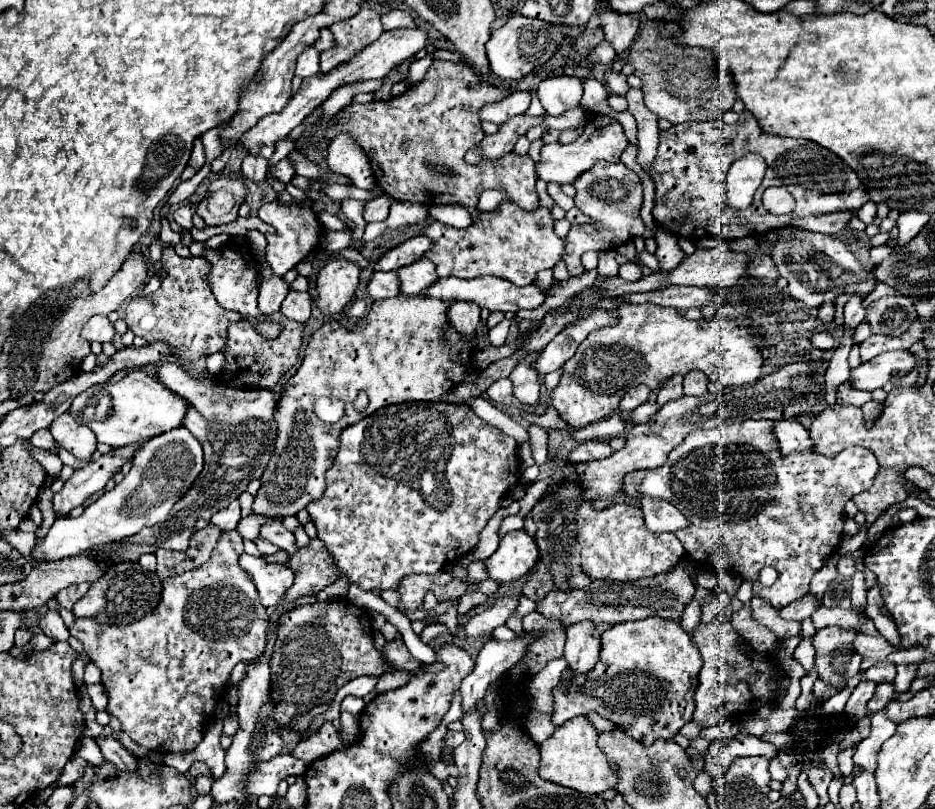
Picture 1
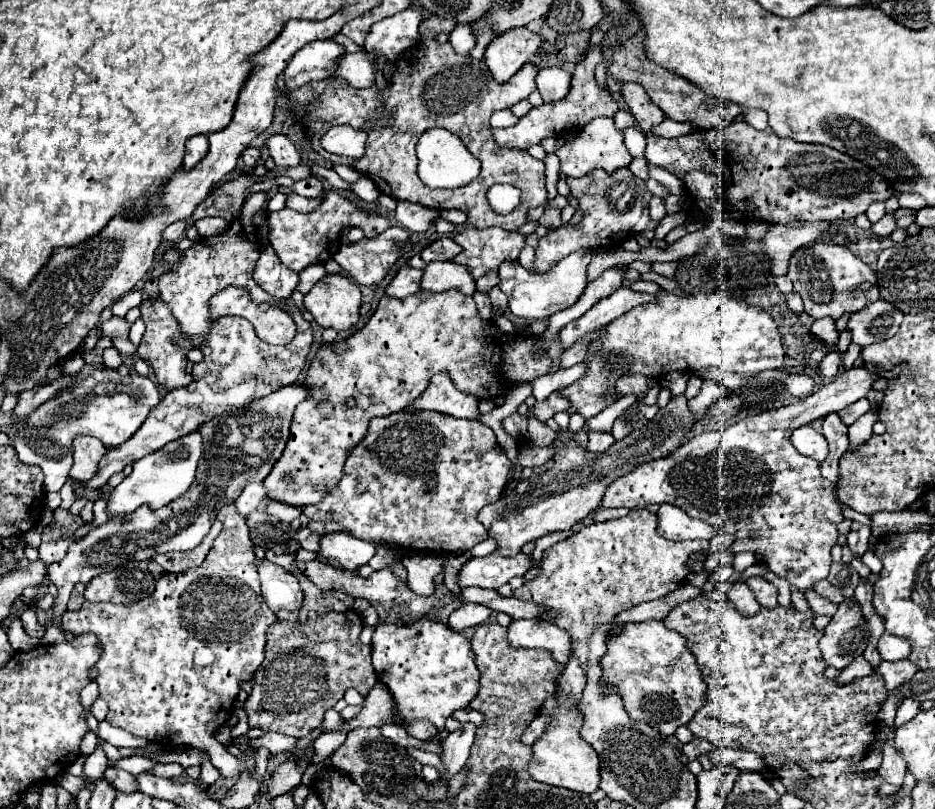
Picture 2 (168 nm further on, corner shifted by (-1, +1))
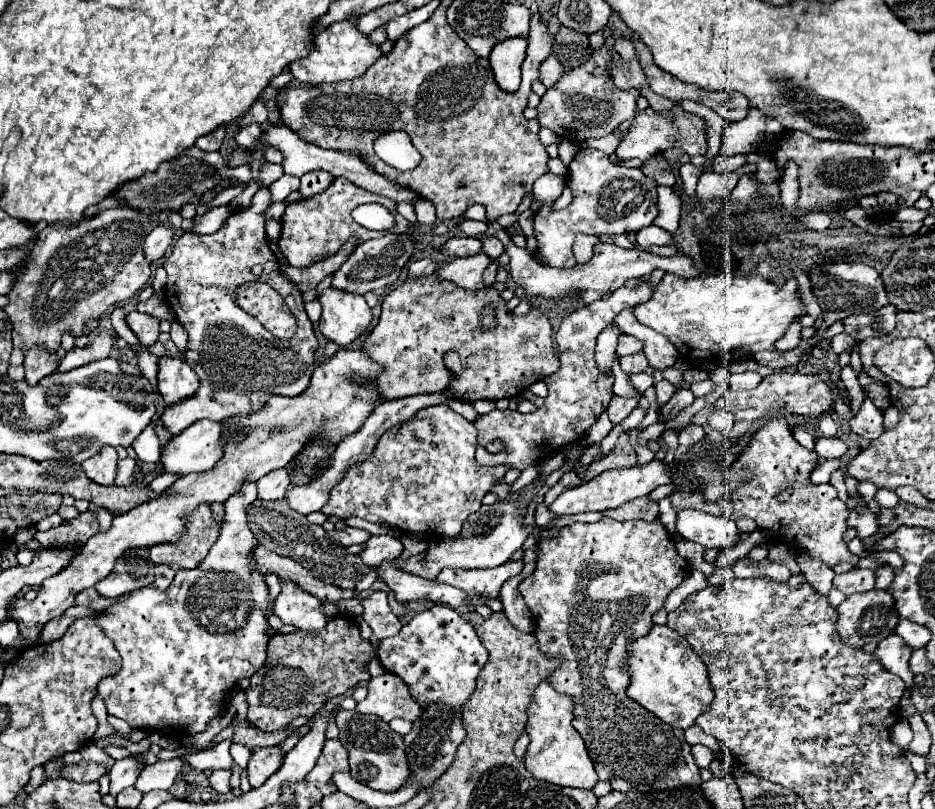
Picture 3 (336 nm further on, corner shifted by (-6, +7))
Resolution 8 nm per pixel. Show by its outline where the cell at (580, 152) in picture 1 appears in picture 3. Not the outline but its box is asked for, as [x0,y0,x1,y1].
[615,106,707,160]

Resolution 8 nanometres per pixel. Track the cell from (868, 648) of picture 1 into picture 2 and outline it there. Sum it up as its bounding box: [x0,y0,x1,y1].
[878,632,912,662]

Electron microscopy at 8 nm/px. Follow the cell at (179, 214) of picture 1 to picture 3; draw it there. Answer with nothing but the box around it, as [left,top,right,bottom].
[143,226,175,262]

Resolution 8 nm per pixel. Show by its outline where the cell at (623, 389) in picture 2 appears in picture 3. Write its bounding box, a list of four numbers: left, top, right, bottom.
[619,352,649,374]

